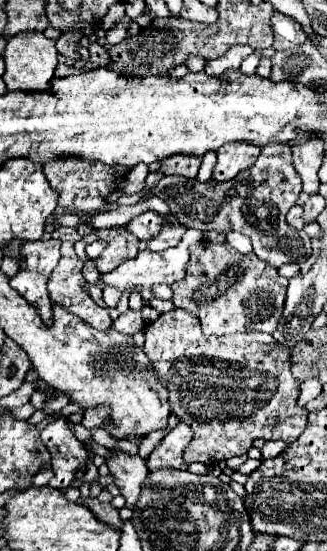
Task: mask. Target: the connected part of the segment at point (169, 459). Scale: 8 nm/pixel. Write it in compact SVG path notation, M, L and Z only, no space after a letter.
M179 423L171 433L163 437L163 441L149 455L147 459L149 471L161 469L161 467L173 467L173 469L185 467L185 461L181 455L183 455L183 449L189 445L191 437L193 437L193 431L185 423Z

